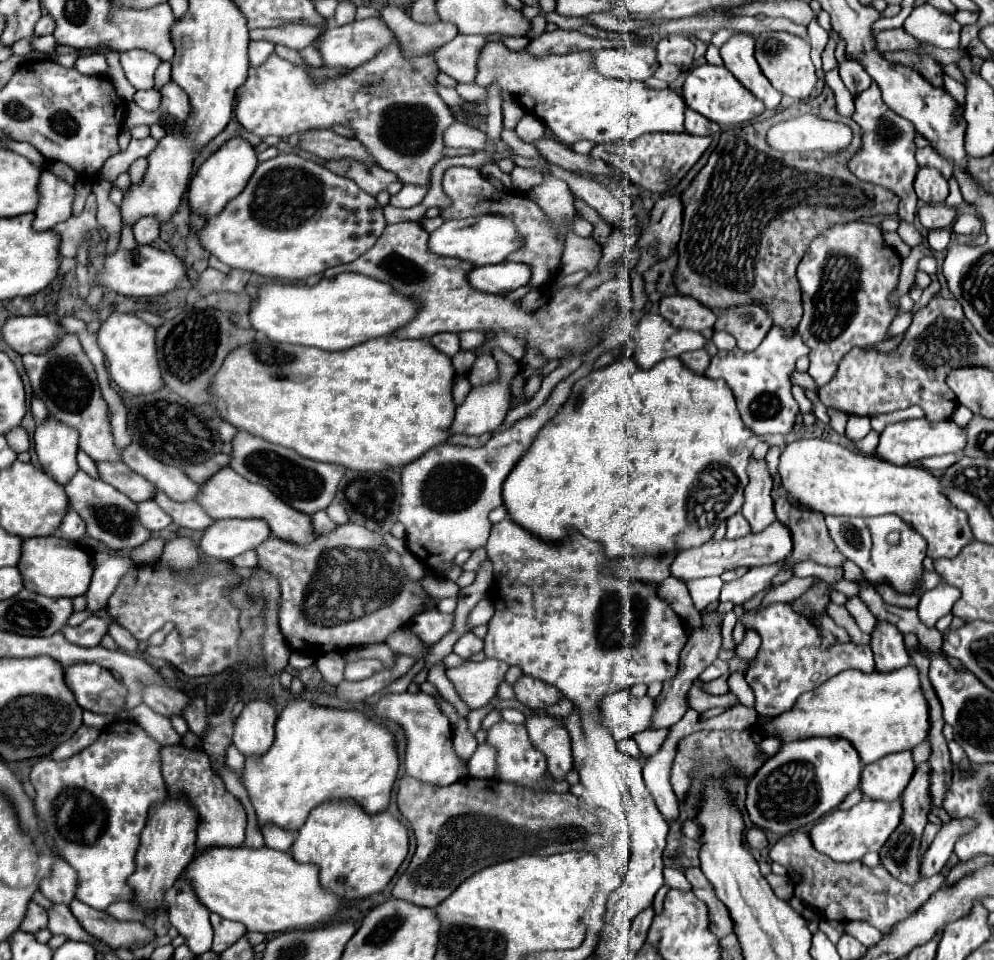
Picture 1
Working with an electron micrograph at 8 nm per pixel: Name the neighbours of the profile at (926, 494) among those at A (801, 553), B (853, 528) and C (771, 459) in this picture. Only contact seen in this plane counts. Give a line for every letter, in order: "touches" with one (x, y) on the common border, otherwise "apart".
A: touches (808, 508)
B: touches (886, 514)
C: touches (778, 460)

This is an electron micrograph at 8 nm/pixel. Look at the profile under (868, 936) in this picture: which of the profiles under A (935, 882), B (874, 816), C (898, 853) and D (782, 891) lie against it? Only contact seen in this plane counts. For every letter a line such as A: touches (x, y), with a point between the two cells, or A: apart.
A: touches (871, 924)
B: apart
C: apart
D: apart

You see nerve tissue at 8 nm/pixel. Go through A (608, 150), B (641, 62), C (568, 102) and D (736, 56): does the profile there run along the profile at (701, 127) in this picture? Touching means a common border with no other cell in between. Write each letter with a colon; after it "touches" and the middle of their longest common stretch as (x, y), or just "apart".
A: touches (697, 135)
B: apart
C: touches (683, 120)
D: apart

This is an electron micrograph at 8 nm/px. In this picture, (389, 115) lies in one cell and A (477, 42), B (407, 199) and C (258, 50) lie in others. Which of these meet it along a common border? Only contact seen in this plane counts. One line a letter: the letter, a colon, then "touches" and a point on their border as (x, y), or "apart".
A: touches (436, 61)
B: touches (416, 185)
C: touches (262, 62)

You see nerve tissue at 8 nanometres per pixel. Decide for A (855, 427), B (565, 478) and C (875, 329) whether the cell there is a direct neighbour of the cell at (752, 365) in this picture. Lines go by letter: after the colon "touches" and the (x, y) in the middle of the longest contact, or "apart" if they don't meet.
A: apart
B: touches (734, 399)
C: touches (803, 342)

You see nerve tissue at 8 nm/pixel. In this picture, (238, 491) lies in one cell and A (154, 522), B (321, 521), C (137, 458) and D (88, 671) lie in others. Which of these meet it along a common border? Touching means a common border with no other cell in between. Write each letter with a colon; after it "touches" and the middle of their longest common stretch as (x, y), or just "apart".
A: apart
B: touches (312, 525)
C: touches (198, 492)
D: apart

